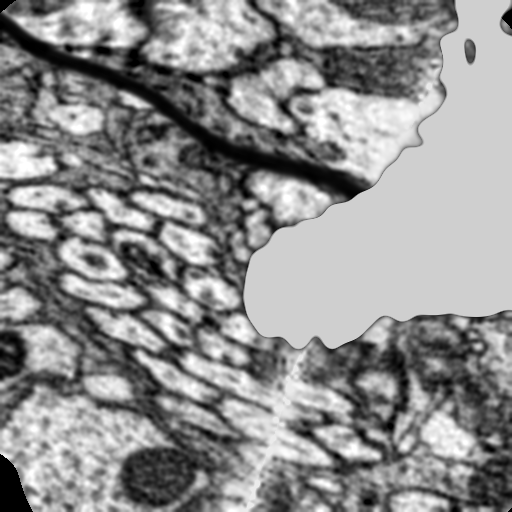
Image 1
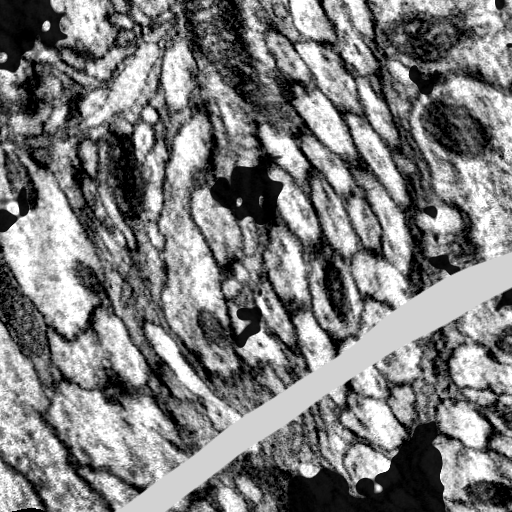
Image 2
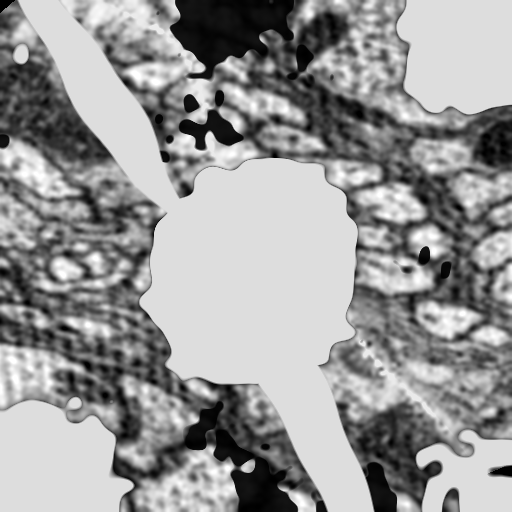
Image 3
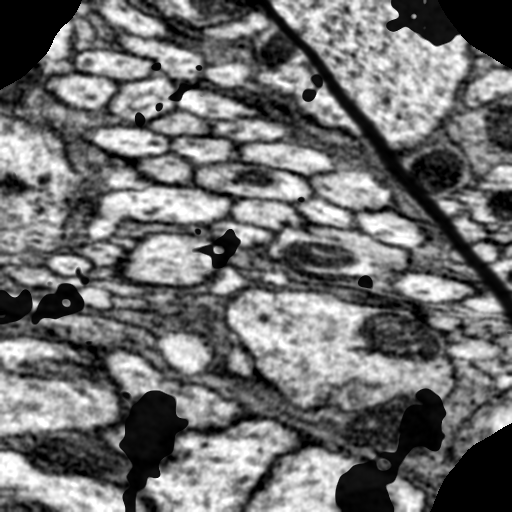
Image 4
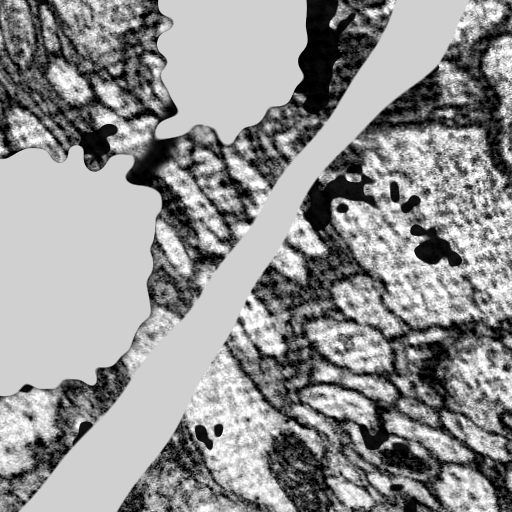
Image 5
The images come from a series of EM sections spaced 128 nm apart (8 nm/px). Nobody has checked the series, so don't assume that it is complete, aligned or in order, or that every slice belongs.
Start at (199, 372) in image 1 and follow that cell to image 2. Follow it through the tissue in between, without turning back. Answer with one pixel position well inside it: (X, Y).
(322, 117)

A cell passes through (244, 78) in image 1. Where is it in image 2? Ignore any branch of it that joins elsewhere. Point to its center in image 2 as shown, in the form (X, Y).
(103, 353)

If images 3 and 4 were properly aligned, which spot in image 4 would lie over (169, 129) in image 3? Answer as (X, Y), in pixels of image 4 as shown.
(140, 137)

